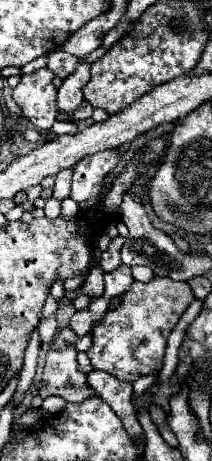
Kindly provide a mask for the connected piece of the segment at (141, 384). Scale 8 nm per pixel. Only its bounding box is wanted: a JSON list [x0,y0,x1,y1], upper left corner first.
[134,372,158,396]

